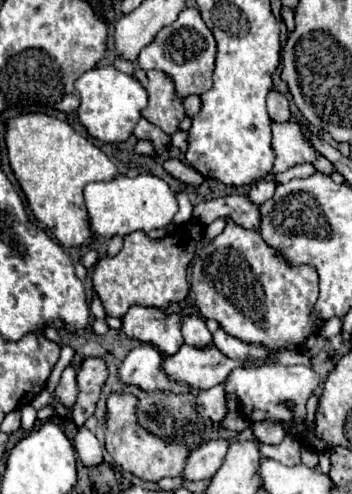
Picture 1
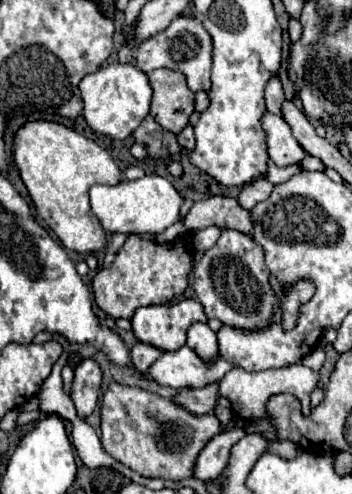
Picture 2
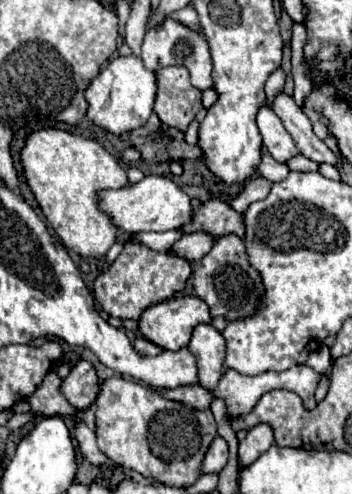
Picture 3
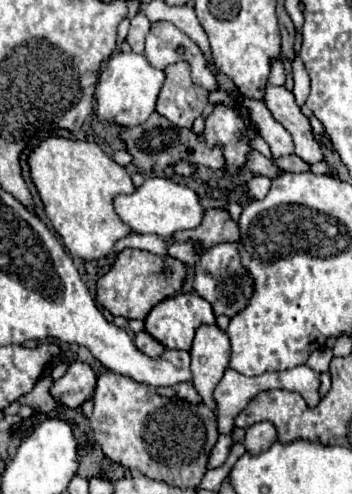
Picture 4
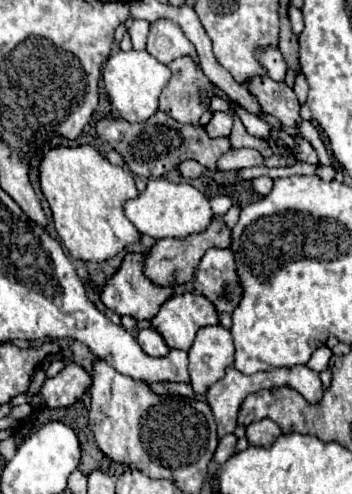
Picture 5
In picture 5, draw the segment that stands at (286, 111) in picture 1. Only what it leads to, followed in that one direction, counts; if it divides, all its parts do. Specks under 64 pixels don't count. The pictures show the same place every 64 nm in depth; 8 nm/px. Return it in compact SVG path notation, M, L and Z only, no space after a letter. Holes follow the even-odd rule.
M274 46L256 48L256 60L260 60L260 64L262 64L268 78L272 78L276 82L284 82L286 62L284 62L284 56L278 48L274 48Z

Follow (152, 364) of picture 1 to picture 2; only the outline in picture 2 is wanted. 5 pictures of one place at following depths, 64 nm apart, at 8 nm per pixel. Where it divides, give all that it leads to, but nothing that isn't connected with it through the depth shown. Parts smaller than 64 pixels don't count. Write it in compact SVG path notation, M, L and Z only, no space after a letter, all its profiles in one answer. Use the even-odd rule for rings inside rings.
M138 342L138 344L132 348L132 362L134 362L136 372L138 372L138 374L144 374L144 372L150 368L150 364L160 358L160 354L162 354L162 352L160 352L158 348L154 348L154 346L150 346L150 344L144 344L144 342Z

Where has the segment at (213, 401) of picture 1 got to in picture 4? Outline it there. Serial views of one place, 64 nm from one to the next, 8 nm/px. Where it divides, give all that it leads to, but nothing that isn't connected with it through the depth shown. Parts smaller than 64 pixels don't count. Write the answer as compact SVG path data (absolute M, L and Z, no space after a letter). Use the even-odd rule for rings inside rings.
M184 382L184 384L176 384L176 386L168 386L168 388L156 388L156 392L160 396L168 396L168 398L182 398L182 400L188 400L192 404L198 404L202 402L202 398L198 396L198 392L194 390L194 386L190 382Z

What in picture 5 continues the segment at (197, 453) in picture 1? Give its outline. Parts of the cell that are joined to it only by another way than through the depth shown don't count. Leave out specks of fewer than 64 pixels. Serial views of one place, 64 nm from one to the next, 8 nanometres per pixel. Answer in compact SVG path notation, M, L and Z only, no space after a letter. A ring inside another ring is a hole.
M226 434L226 436L220 440L218 448L216 448L214 462L216 462L216 464L222 464L222 462L228 460L234 452L236 452L236 436L234 436L234 434Z

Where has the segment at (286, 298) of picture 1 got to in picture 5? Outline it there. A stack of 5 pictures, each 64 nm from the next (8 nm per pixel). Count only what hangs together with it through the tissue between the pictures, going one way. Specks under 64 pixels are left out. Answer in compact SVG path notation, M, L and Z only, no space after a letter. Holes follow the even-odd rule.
M210 248L202 256L194 276L194 290L206 296L218 312L232 312L238 306L242 290L236 276L234 254L228 248Z

